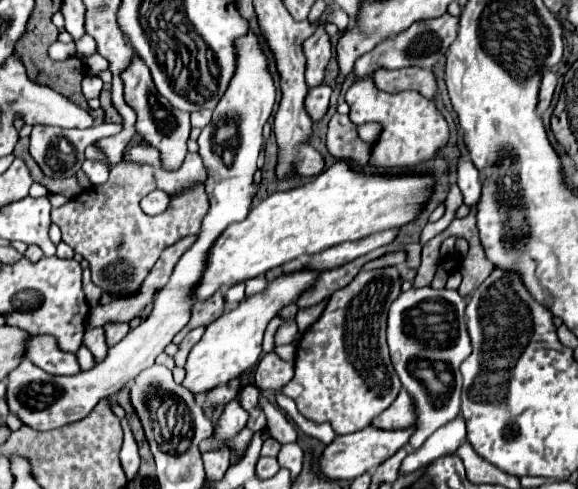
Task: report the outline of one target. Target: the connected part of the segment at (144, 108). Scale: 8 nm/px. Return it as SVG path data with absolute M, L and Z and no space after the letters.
M136 53L132 57L132 63L120 73L120 79L124 83L124 99L138 115L136 133L142 135L152 147L160 149L164 157L164 169L176 169L176 165L180 165L180 161L184 161L184 155L188 153L186 139L190 135L190 115L172 109L172 105L168 105L168 101L164 101L164 97L156 93L154 81L150 77L150 69Z

